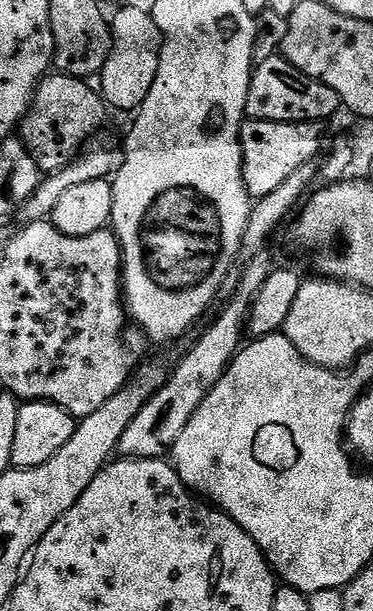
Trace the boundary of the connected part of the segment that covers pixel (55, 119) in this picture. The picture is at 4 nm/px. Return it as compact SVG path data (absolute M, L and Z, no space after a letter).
M55 72L47 74L38 86L34 104L20 126L20 137L40 173L49 175L66 168L103 125L108 107L89 85L83 78Z

